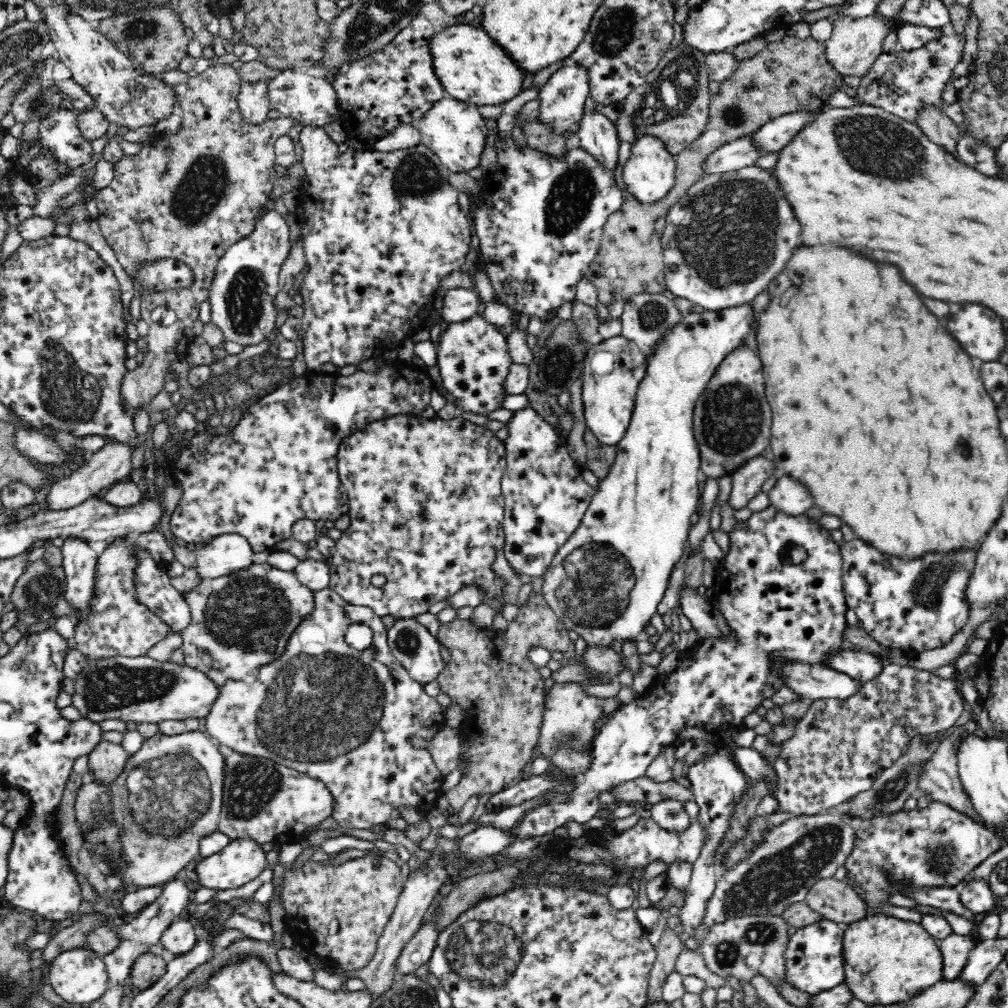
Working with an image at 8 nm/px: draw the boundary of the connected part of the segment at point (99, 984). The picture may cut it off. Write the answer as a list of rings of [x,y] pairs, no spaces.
[[[76,947],[52,959],[49,980],[53,990],[68,1004],[93,1003],[106,994],[110,979],[102,958],[88,947]]]

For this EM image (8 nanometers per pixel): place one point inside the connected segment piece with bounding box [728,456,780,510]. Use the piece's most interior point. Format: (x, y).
(749, 478)

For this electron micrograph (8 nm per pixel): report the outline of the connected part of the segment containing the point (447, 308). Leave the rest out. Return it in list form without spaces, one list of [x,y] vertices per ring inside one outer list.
[[[453,288],[445,292],[441,309],[444,324],[457,323],[472,318],[480,306],[476,288]]]

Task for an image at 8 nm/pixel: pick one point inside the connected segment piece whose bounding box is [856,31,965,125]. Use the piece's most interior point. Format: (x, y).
(903, 84)

